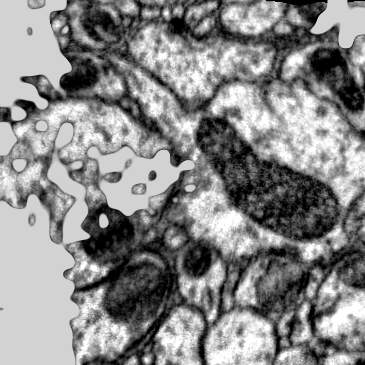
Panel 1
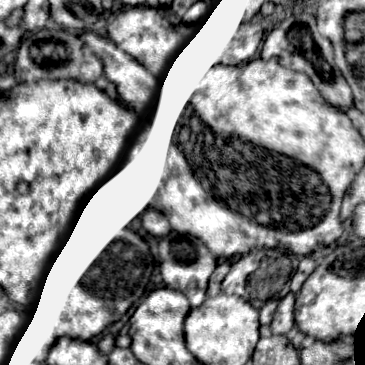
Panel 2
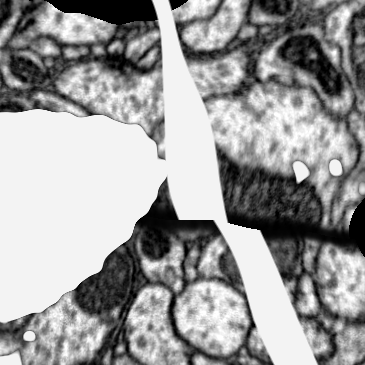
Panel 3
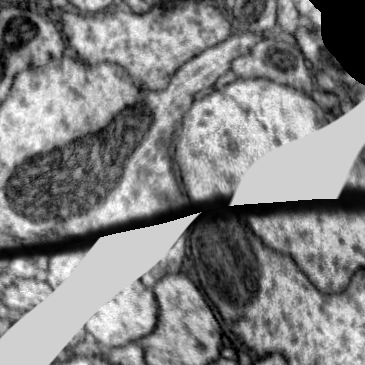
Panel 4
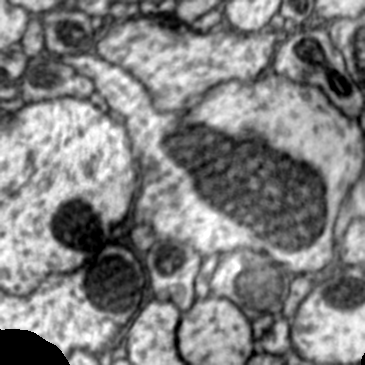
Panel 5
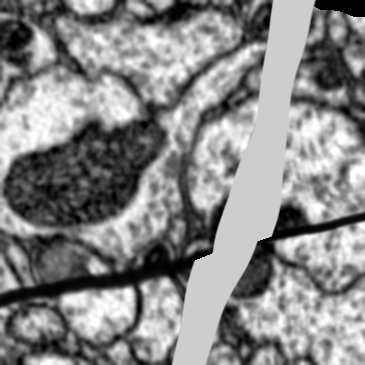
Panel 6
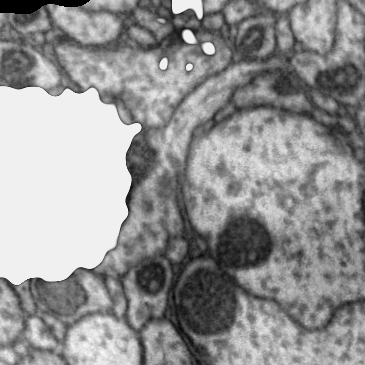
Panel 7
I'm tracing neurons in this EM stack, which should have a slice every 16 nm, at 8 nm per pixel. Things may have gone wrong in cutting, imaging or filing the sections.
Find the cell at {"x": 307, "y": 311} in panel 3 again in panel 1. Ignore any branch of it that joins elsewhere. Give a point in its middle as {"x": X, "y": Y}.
{"x": 303, "y": 331}

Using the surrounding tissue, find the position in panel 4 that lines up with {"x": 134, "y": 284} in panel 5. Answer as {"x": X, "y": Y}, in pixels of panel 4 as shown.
{"x": 201, "y": 250}

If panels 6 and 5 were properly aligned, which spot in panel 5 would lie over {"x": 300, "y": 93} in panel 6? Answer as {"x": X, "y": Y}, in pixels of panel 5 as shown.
{"x": 68, "y": 91}

